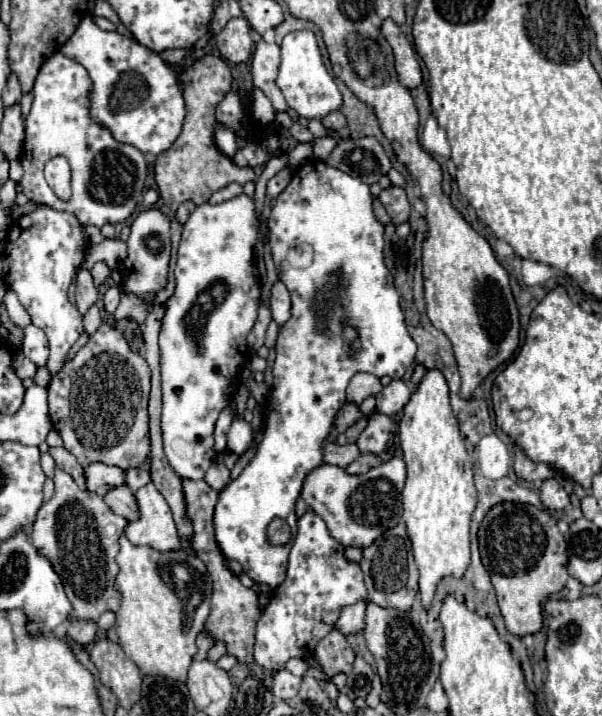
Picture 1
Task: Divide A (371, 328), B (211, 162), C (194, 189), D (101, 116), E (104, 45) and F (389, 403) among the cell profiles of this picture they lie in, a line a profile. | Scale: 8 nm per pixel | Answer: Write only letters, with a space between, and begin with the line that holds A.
A
B C
D E
F

